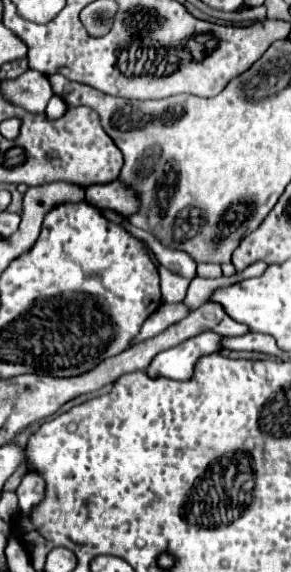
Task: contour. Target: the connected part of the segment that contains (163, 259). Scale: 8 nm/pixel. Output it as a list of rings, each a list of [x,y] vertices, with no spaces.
[[[125,221],[125,227],[127,227],[135,237],[143,239],[143,241],[153,249],[153,253],[157,255],[157,259],[159,259],[159,263],[161,263],[163,267],[167,267],[169,271],[173,271],[173,273],[177,273],[177,275],[181,275],[181,277],[185,277],[185,279],[197,277],[197,273],[195,273],[195,267],[197,267],[197,265],[195,265],[195,261],[193,261],[187,253],[183,253],[183,251],[173,251],[173,249],[161,245],[151,233],[141,231],[141,229],[135,229],[135,227],[131,227],[127,221]]]

